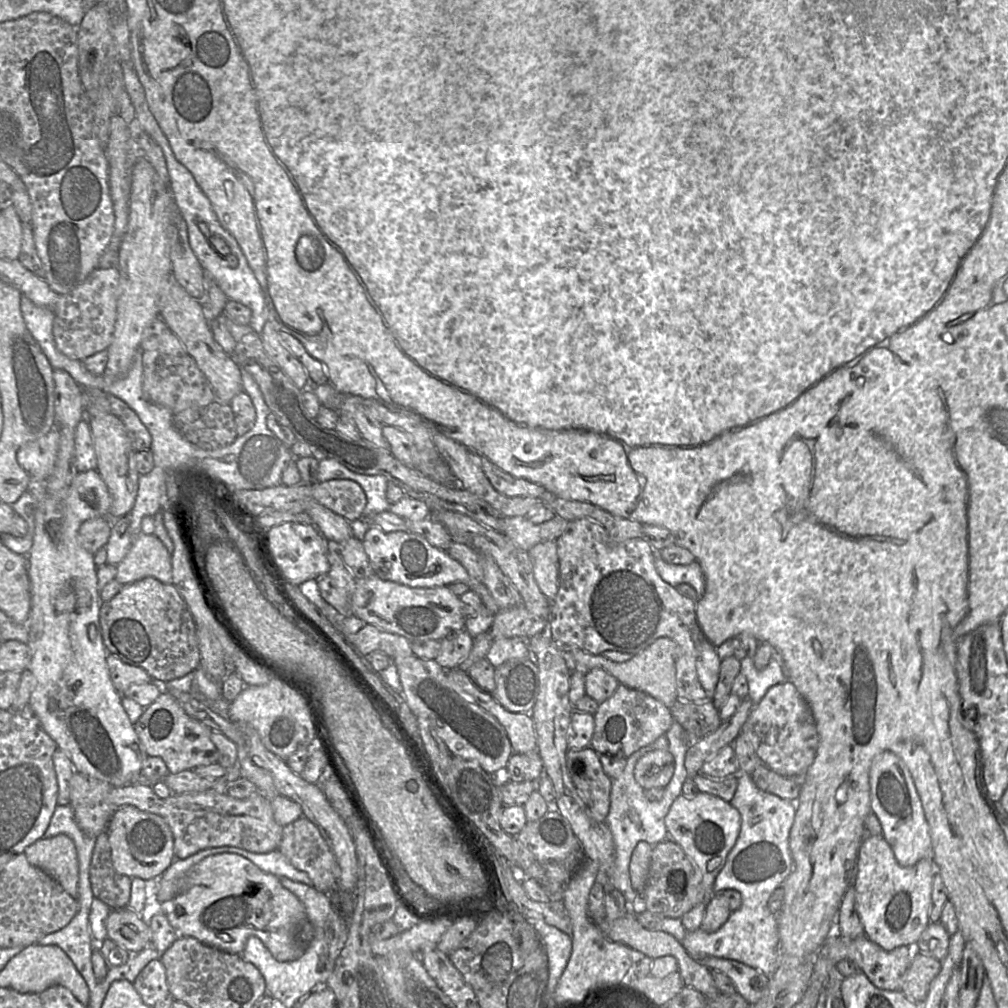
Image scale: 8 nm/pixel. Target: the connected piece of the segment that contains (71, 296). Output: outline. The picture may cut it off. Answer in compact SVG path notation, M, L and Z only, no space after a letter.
M117 267L96 268L77 288L67 295L59 295L54 308L53 339L56 348L70 359L83 361L106 350L112 342L118 298L119 271Z

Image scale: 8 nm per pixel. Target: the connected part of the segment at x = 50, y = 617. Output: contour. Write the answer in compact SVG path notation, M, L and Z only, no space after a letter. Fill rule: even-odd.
M97 469L79 472L66 492L51 494L46 481L30 480L29 491L37 502L32 547L26 556L30 580L31 612L27 621L28 645L32 659L28 669L36 679L29 706L39 718L45 732L64 751L75 772L109 783L113 788L126 785L148 785L142 775L142 765L148 756L122 705L122 696L110 678L106 662L106 649L99 622L103 601L97 588L97 566L94 555L79 543L78 530L81 524L95 517L106 517L112 504L108 488ZM54 522L59 526L55 529Z

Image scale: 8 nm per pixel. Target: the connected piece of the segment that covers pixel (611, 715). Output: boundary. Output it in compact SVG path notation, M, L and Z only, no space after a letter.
M619 684L615 692L601 702L594 717L590 746L600 754L622 754L628 758L666 734L674 721L670 709L651 695Z

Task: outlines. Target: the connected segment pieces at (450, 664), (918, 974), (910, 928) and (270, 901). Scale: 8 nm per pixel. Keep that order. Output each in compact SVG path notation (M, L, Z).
M467 630L454 631L440 640L441 646L435 661L444 669L457 668L468 656L473 638Z
M916 952L903 976L901 991L915 1003L923 1001L940 969L941 961L922 952Z
M866 835L859 847L854 878L856 910L863 925L864 934L887 951L899 946L914 946L914 951L917 951L915 945L930 923L929 911L935 873L933 859L924 858L913 866L902 866L897 862L883 835Z
M219 853L205 857L200 862L192 866L186 874L186 879L187 888L171 901L161 904L162 914L163 911L166 913L166 918L181 937L192 937L221 951L232 954L240 954L245 947L247 939L251 936L256 936L262 941L272 956L278 961L295 960L304 952L303 942L299 940L299 931L307 918L305 908L301 901L281 884L277 876L262 871L255 864L241 855L233 853Z

